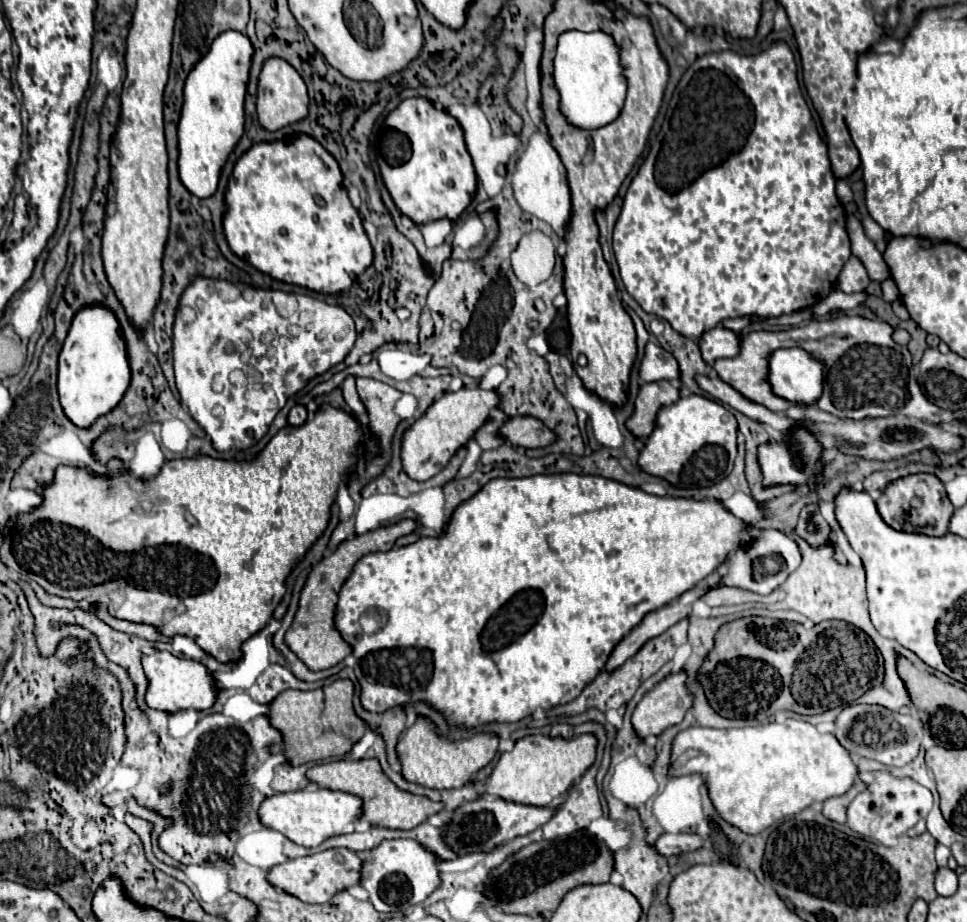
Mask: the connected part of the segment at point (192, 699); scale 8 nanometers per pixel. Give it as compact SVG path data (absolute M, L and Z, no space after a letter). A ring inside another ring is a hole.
M156 651L152 655L144 655L142 665L150 681L146 703L152 709L168 711L168 713L184 711L184 709L204 711L204 709L210 709L218 699L218 687L216 683L212 683L212 673L206 669L206 665L198 661L180 659L168 651Z

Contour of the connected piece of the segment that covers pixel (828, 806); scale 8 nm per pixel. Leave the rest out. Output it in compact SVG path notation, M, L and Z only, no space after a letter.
M858 779L844 795L826 799L826 801L824 801L824 809L822 809L824 817L828 817L828 819L832 819L832 821L836 821L836 823L846 823L848 803L850 803L860 791L864 791L864 787L866 787L866 783L864 783L862 779Z

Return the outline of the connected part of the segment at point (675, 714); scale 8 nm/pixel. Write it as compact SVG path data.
M684 669L670 673L642 697L632 715L632 725L640 737L660 735L684 719L688 707L694 703L686 679L688 673Z

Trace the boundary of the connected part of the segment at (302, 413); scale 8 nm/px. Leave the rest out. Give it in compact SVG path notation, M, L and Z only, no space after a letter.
M294 405L294 407L290 409L290 413L288 413L288 425L300 427L300 425L304 425L304 423L306 423L306 407Z

